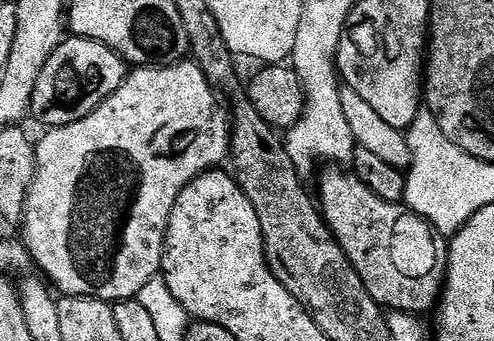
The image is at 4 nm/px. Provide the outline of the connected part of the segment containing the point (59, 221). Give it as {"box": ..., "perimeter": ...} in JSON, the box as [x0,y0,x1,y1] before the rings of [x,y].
{"box":[19,60,231,303],"perimeter":[[[182,60],[180,62],[174,62],[172,66],[143,66],[134,69],[132,72],[126,73],[125,83],[117,89],[107,100],[103,100],[103,104],[99,104],[99,108],[95,108],[95,112],[91,112],[87,116],[83,116],[83,120],[75,120],[75,124],[67,124],[66,126],[55,126],[44,131],[45,135],[42,136],[41,142],[36,143],[35,149],[37,152],[37,171],[33,177],[33,183],[29,185],[29,191],[27,192],[27,198],[25,200],[25,214],[22,216],[19,223],[19,238],[24,242],[27,252],[33,258],[33,265],[38,271],[42,270],[46,274],[44,277],[51,283],[54,291],[60,292],[62,295],[70,298],[98,298],[107,303],[123,302],[126,300],[136,299],[137,293],[143,288],[143,284],[147,284],[147,280],[158,277],[161,274],[161,257],[163,256],[163,248],[165,247],[165,229],[169,227],[169,217],[171,212],[175,208],[175,200],[179,196],[179,192],[183,192],[183,188],[187,188],[187,184],[191,180],[195,180],[200,174],[204,174],[207,170],[220,167],[221,161],[230,157],[229,153],[229,140],[231,137],[231,114],[228,109],[224,110],[221,107],[218,91],[207,80],[205,73],[198,68],[197,63],[192,60]]]}

